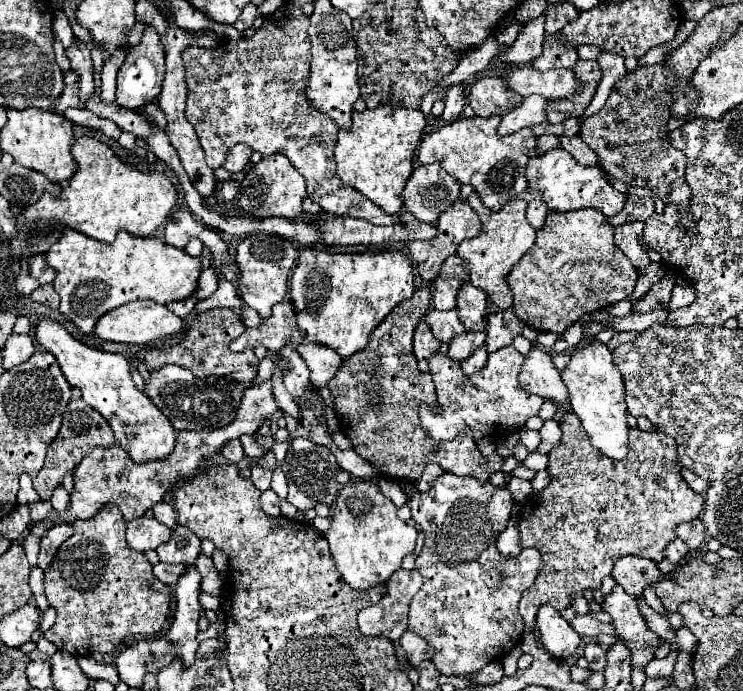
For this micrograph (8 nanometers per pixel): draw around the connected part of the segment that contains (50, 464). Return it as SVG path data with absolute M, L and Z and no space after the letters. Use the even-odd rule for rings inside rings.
M73 389L73 395L71 395L71 401L67 405L67 411L65 411L65 417L63 417L63 425L59 429L59 435L55 437L55 441L49 445L47 449L47 459L45 459L45 465L43 469L39 471L39 475L33 479L33 485L35 489L39 491L41 499L49 499L51 497L51 491L61 485L61 479L65 473L73 471L77 467L77 463L95 447L95 445L103 445L103 447L109 447L115 443L115 437L113 437L113 431L109 429L109 423L93 409L89 409L89 405L85 405L85 401L81 401L81 391L79 389Z

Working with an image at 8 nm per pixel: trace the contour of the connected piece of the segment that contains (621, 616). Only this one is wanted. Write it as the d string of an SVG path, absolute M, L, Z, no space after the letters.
M615 585L615 589L605 595L603 611L607 611L613 617L613 625L617 629L617 637L623 639L631 651L631 661L635 667L645 667L657 651L657 647L663 643L657 633L653 633L649 627L645 627L645 617L639 611L637 599L621 585Z

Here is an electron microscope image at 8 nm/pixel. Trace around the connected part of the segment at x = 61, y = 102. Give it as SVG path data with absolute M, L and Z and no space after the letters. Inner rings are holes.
M73 71L65 73L65 89L61 93L61 97L57 99L57 105L53 107L57 113L63 113L67 107L79 107L81 109L81 101L79 101L79 87L77 87L77 75Z

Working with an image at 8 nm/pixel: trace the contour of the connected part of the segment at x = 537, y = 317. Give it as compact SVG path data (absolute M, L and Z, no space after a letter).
M579 209L565 213L549 211L543 229L537 231L533 247L521 257L521 261L511 269L507 277L507 283L515 297L513 311L517 313L517 317L535 331L551 331L561 335L565 327L577 321L581 315L605 309L621 299L627 299L637 283L637 269L613 243L613 231L615 227L597 209Z

